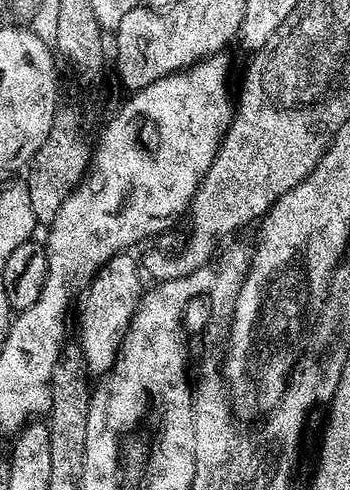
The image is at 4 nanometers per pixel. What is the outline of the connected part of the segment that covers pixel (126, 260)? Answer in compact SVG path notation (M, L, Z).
M122 253L113 255L105 262L104 267L93 276L93 282L89 284L85 295L85 308L81 311L81 352L85 358L85 369L90 376L100 377L110 371L117 360L117 350L121 348L121 342L125 334L129 332L129 326L133 320L133 314L139 310L143 303L143 286L141 287L142 272L139 270L138 260L132 259L132 254Z

